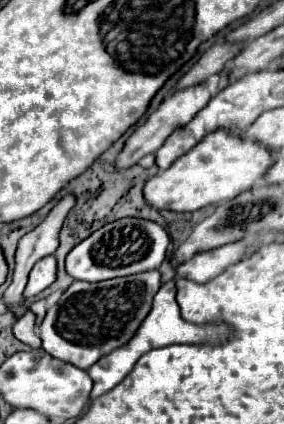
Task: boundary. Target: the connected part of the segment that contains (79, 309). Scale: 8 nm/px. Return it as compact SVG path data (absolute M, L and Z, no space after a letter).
M147 270L125 278L111 278L103 282L73 282L59 302L55 302L43 318L39 330L43 350L57 360L69 362L81 370L93 366L101 356L125 346L147 318L153 296L161 286L159 270Z

